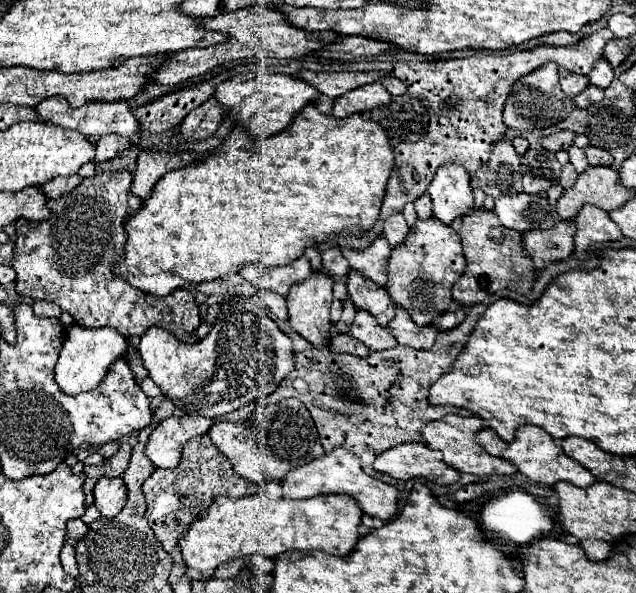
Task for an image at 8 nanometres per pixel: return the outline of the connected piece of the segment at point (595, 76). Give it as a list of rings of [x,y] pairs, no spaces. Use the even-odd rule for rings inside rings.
[[[599,60],[597,64],[595,64],[595,68],[591,70],[591,76],[589,76],[589,80],[591,80],[591,84],[593,86],[597,86],[597,88],[601,88],[601,90],[605,90],[605,88],[609,88],[609,84],[611,84],[611,80],[613,80],[613,68],[609,68],[609,64],[607,64],[607,60]]]

